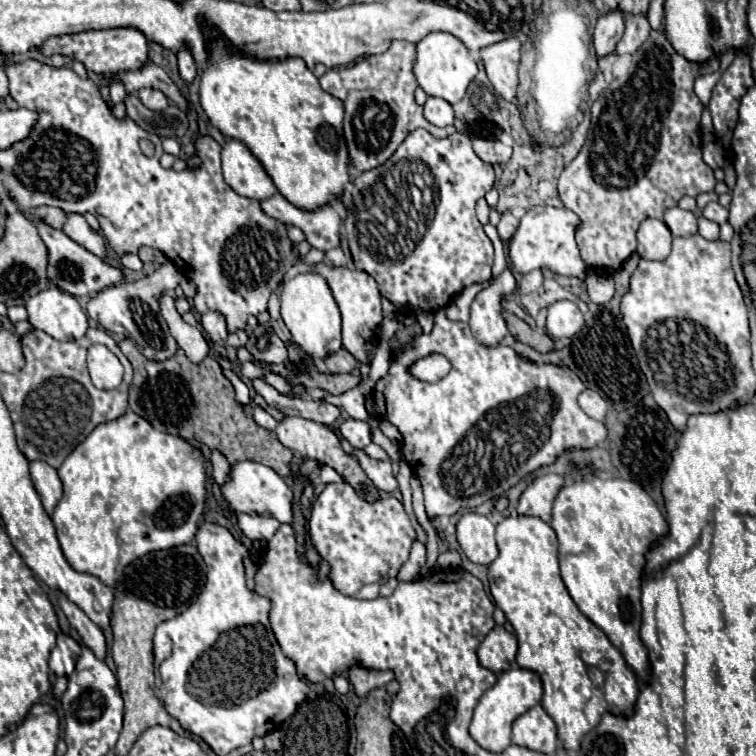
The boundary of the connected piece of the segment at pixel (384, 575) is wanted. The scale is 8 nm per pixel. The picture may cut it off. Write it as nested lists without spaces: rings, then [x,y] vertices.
[[[346,482],[328,484],[322,490],[322,494],[316,498],[316,502],[312,504],[310,520],[308,520],[308,534],[310,534],[310,542],[312,542],[314,550],[330,566],[328,578],[332,580],[334,588],[340,590],[346,596],[358,599],[375,599],[379,597],[381,585],[388,578],[396,576],[400,566],[408,560],[410,546],[412,546],[414,538],[416,538],[414,528],[412,528],[404,508],[402,508],[400,500],[382,498],[382,500],[370,504],[370,502],[358,498],[354,488],[350,484],[346,484]]]

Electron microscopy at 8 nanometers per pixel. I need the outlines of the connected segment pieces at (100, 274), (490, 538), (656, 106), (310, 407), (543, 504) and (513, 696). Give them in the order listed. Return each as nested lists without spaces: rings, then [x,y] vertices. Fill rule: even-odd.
[[[36,224],[40,238],[44,240],[46,248],[48,248],[48,280],[52,286],[56,286],[58,290],[72,294],[74,298],[84,298],[84,296],[92,296],[108,286],[116,286],[124,282],[124,272],[116,266],[110,266],[106,260],[94,256],[92,252],[88,252],[86,248],[82,248],[80,244],[76,244],[74,240],[70,240],[62,230],[54,230],[48,228],[46,224]]]
[[[464,514],[456,524],[456,538],[468,560],[474,564],[490,564],[498,556],[494,524],[482,514]]]
[[[662,24],[658,30],[652,30],[646,42],[632,54],[628,76],[616,78],[592,104],[592,126],[586,144],[558,178],[562,204],[582,220],[582,226],[576,232],[576,242],[580,256],[590,270],[614,276],[636,250],[636,230],[640,222],[646,218],[662,218],[664,210],[676,206],[686,194],[696,198],[702,192],[714,190],[716,178],[712,168],[702,160],[702,142],[698,136],[704,106],[692,86],[700,74],[712,74],[718,68],[718,56],[712,56],[706,64],[694,64],[680,56],[666,38],[666,28]]]
[[[252,380],[252,388],[268,402],[268,406],[280,410],[284,416],[300,416],[306,420],[314,420],[318,424],[330,426],[338,420],[340,410],[334,404],[324,400],[308,400],[308,398],[290,398],[280,394],[276,388],[266,384],[264,380]]]
[[[544,474],[534,478],[518,500],[518,508],[516,508],[518,514],[538,516],[544,522],[548,522],[552,512],[552,500],[556,498],[560,484],[564,484],[564,478],[558,474]]]
[[[512,668],[508,672],[502,672],[498,682],[480,698],[470,724],[470,736],[488,752],[502,752],[506,746],[510,746],[512,722],[528,712],[532,706],[536,706],[542,700],[542,692],[542,680],[536,672],[524,668]]]

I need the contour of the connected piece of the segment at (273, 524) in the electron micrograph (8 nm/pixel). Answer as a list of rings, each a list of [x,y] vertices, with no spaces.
[[[245,513],[237,515],[237,523],[243,534],[251,541],[268,542],[280,527],[280,522],[273,517]]]

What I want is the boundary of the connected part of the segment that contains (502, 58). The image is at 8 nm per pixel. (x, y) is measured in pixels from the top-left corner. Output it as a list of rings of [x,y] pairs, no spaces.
[[[506,38],[480,50],[486,74],[494,90],[504,100],[514,100],[518,90],[518,64],[520,64],[520,40]]]

